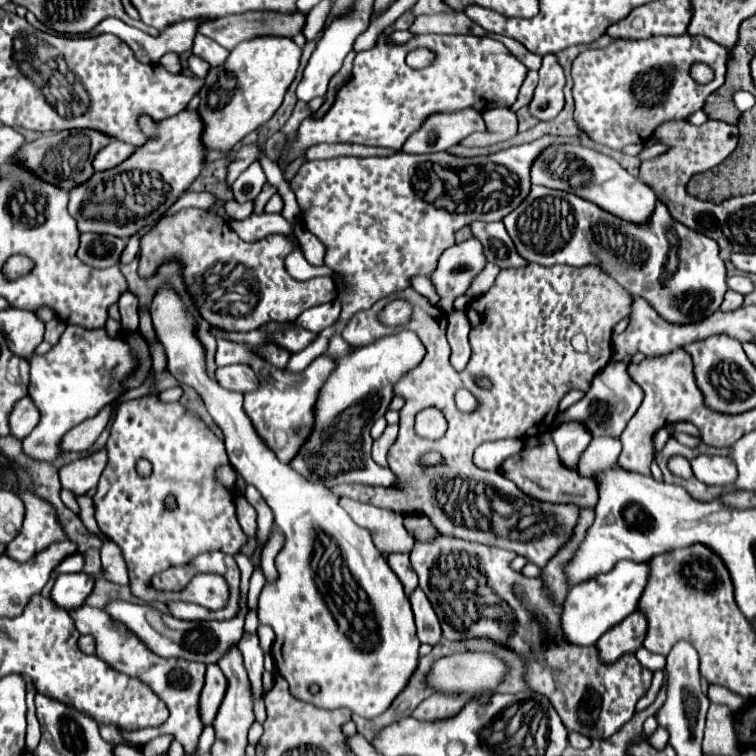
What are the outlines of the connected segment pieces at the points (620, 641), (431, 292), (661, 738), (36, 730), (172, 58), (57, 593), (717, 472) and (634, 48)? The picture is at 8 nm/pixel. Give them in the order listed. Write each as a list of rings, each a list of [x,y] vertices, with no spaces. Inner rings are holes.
[[[641,611],[631,613],[613,629],[609,629],[609,633],[601,637],[601,641],[597,641],[601,661],[613,663],[623,653],[635,653],[643,645],[645,633],[647,633],[645,615]]]
[[[413,277],[413,279],[411,279],[411,287],[420,294],[426,296],[434,306],[437,306],[440,298],[436,293],[433,283],[428,277]]]
[[[657,727],[657,731],[649,737],[649,743],[655,749],[663,749],[667,745],[667,741],[669,741],[669,733],[667,733],[667,729],[661,729],[661,727]]]
[[[35,689],[29,691],[26,694],[26,704],[27,704],[27,728],[26,728],[26,737],[25,737],[25,748],[27,751],[33,751],[37,745],[39,745],[41,739],[41,725],[36,716],[36,707],[34,703],[35,698]]]
[[[174,52],[165,54],[159,61],[169,72],[173,74],[181,73],[182,66],[180,63],[179,55]]]
[[[71,573],[71,575],[59,575],[55,581],[55,587],[51,591],[51,599],[63,607],[63,609],[75,609],[85,603],[89,593],[93,591],[95,577],[87,573]]]
[[[697,455],[689,461],[695,479],[705,485],[721,485],[729,487],[737,479],[737,469],[729,457],[711,457],[711,455]]]
[[[689,33],[679,37],[651,37],[651,39],[613,39],[603,49],[581,51],[571,67],[573,77],[573,99],[575,99],[575,121],[593,141],[609,145],[611,149],[623,149],[625,145],[645,143],[653,131],[665,121],[685,121],[691,113],[703,107],[705,99],[717,91],[725,81],[727,57],[731,49],[715,43],[709,37],[693,37]],[[693,63],[707,63],[715,71],[715,81],[699,85],[691,79],[689,67]]]

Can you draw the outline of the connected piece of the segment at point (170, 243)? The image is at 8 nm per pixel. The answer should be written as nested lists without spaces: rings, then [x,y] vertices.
[[[181,209],[179,213],[171,217],[163,217],[157,223],[157,227],[141,239],[139,273],[143,277],[149,277],[163,261],[173,259],[173,257],[181,259],[185,283],[187,283],[189,293],[195,299],[195,305],[199,307],[199,313],[211,325],[219,329],[249,333],[253,329],[263,327],[269,321],[295,323],[303,311],[335,299],[335,285],[331,277],[313,277],[309,281],[295,281],[291,275],[287,274],[285,257],[287,257],[287,252],[292,251],[293,246],[292,241],[285,235],[269,235],[261,241],[247,243],[239,239],[221,217],[209,215],[203,209]]]

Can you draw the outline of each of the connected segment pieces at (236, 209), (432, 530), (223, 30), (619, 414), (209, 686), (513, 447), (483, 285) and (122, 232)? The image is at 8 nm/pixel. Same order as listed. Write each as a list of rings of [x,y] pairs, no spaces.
[[[227,201],[227,203],[225,203],[225,211],[227,211],[233,219],[245,219],[245,217],[249,217],[249,215],[253,213],[253,203],[243,203],[243,205],[239,205],[239,203],[235,203],[235,201]]]
[[[425,515],[405,516],[404,525],[416,541],[429,542],[435,538],[438,531]]]
[[[253,11],[241,15],[219,17],[201,25],[201,33],[215,39],[221,47],[231,51],[237,43],[253,39],[259,35],[279,35],[295,37],[305,27],[305,13],[271,13],[271,11]]]
[[[621,361],[619,363],[609,363],[601,373],[595,375],[593,385],[585,393],[585,397],[579,399],[575,405],[571,405],[567,411],[557,415],[555,425],[577,421],[577,423],[581,423],[589,429],[591,437],[615,437],[615,439],[619,439],[625,425],[629,423],[629,419],[639,409],[641,401],[643,401],[643,393],[639,389],[639,385],[631,381],[631,377],[627,373],[627,367]]]
[[[209,665],[207,667],[207,675],[205,675],[205,687],[201,693],[201,721],[203,725],[211,725],[217,709],[225,697],[227,691],[227,679],[221,673],[219,665]]]
[[[503,439],[503,441],[491,441],[481,444],[474,452],[473,462],[479,469],[485,471],[497,471],[499,465],[505,461],[505,457],[511,457],[521,451],[519,439]]]
[[[487,263],[487,267],[473,279],[473,283],[471,283],[471,287],[469,287],[469,291],[467,291],[467,295],[469,297],[479,297],[479,295],[485,295],[487,291],[489,291],[489,287],[495,283],[495,277],[497,277],[497,273],[499,273],[499,269],[497,269],[497,265],[493,265],[493,263]]]
[[[185,109],[167,117],[157,127],[149,117],[141,117],[141,129],[153,139],[139,147],[125,163],[111,171],[95,173],[87,185],[79,185],[69,195],[69,213],[75,217],[81,233],[109,233],[115,237],[131,237],[139,229],[159,219],[199,175],[207,149],[201,145],[201,117],[197,111]]]

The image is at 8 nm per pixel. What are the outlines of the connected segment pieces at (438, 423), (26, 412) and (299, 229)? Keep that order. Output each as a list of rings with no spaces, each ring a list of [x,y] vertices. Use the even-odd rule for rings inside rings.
[[[425,409],[415,419],[415,431],[425,439],[439,439],[445,433],[445,417],[437,409]]]
[[[31,397],[17,401],[17,405],[13,407],[11,417],[9,417],[11,435],[17,439],[25,439],[35,429],[37,421],[39,421],[39,413],[37,413],[37,407],[33,405]]]
[[[301,223],[295,225],[295,237],[301,245],[301,251],[305,255],[305,259],[311,263],[311,265],[323,265],[323,257],[325,257],[325,245],[315,237],[311,235]]]

